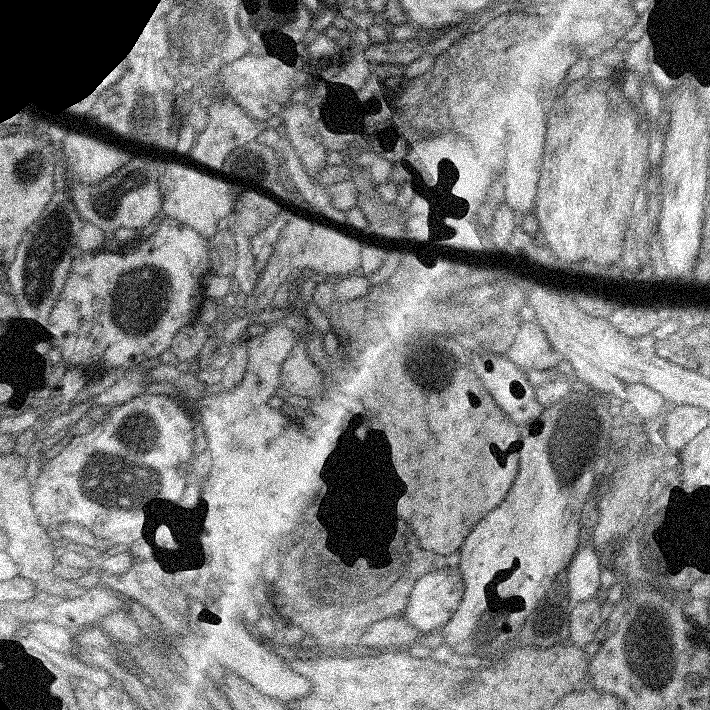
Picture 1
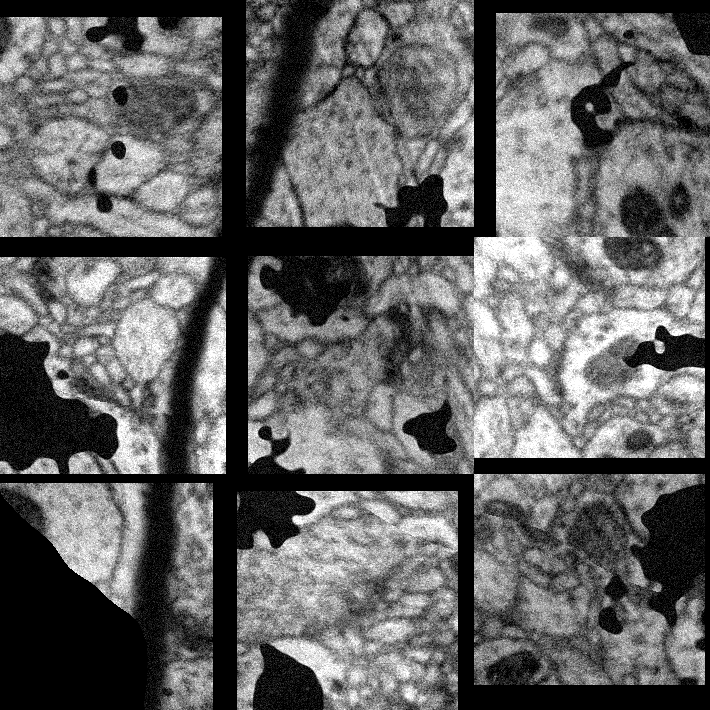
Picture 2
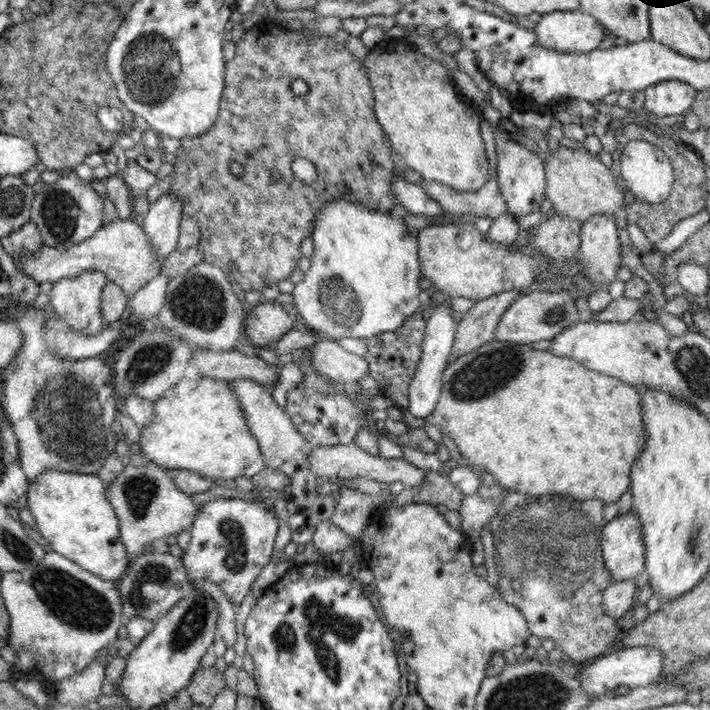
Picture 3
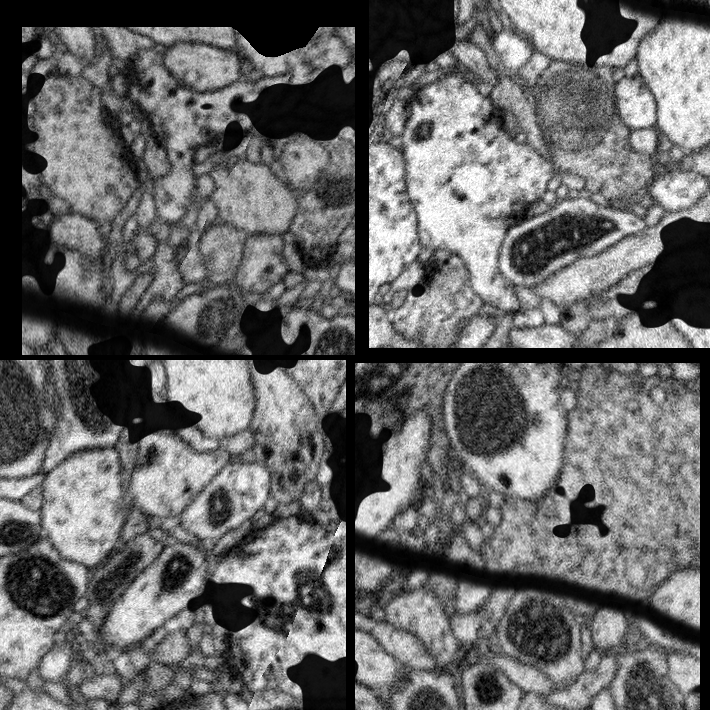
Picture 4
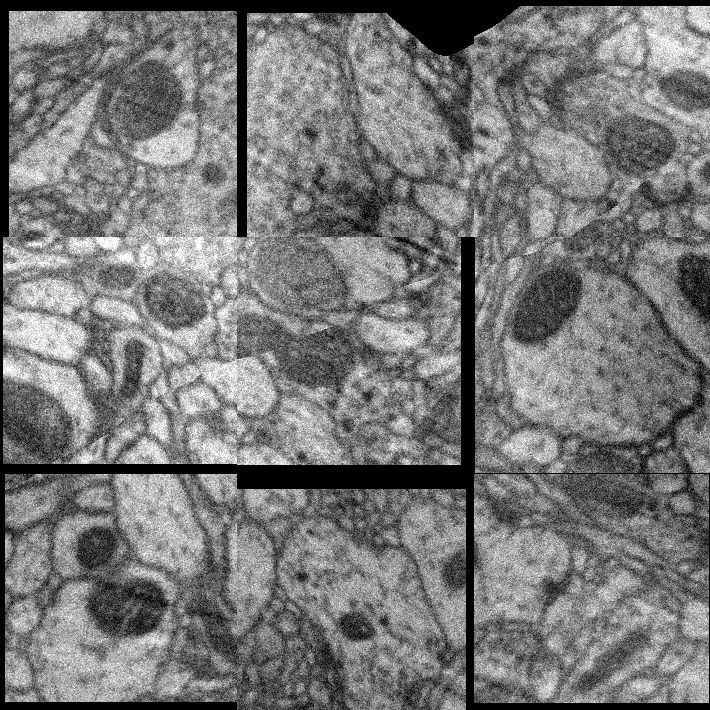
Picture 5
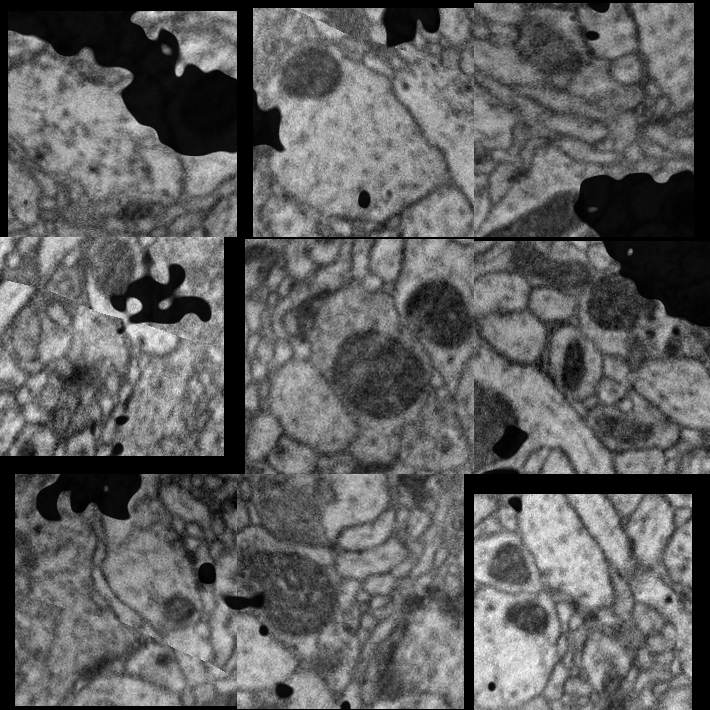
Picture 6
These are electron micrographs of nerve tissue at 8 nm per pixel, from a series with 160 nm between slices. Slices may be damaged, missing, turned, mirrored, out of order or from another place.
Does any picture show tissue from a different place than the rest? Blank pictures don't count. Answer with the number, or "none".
none

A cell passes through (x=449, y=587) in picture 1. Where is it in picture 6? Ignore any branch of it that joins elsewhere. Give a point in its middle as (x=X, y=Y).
(x=613, y=34)

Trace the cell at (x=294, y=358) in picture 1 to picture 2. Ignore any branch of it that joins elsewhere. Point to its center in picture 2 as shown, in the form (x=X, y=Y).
(x=426, y=288)

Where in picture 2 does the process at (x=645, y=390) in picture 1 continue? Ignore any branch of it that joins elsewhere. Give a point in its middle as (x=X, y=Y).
(x=163, y=190)

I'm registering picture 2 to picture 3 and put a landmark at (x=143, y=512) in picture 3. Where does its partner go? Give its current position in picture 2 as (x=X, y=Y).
(x=617, y=435)

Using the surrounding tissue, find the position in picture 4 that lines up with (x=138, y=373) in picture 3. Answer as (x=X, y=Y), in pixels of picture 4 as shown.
(x=482, y=687)

